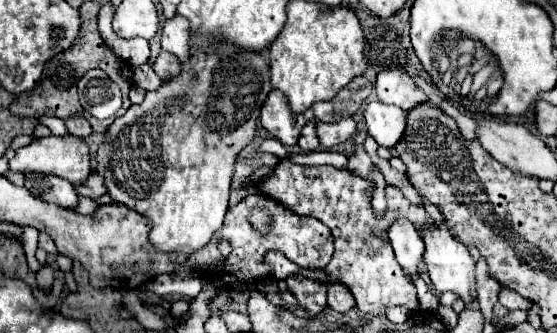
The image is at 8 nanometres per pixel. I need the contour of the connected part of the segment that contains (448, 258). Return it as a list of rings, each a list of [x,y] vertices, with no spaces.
[[[442,220],[442,224],[434,224],[434,222],[428,222],[428,226],[424,226],[420,230],[420,236],[424,240],[424,264],[428,268],[428,274],[432,278],[432,284],[438,292],[456,292],[466,304],[472,302],[472,288],[476,286],[476,278],[474,278],[474,260],[468,252],[468,248],[458,240],[454,238],[454,234],[450,232],[450,226],[446,220]]]

